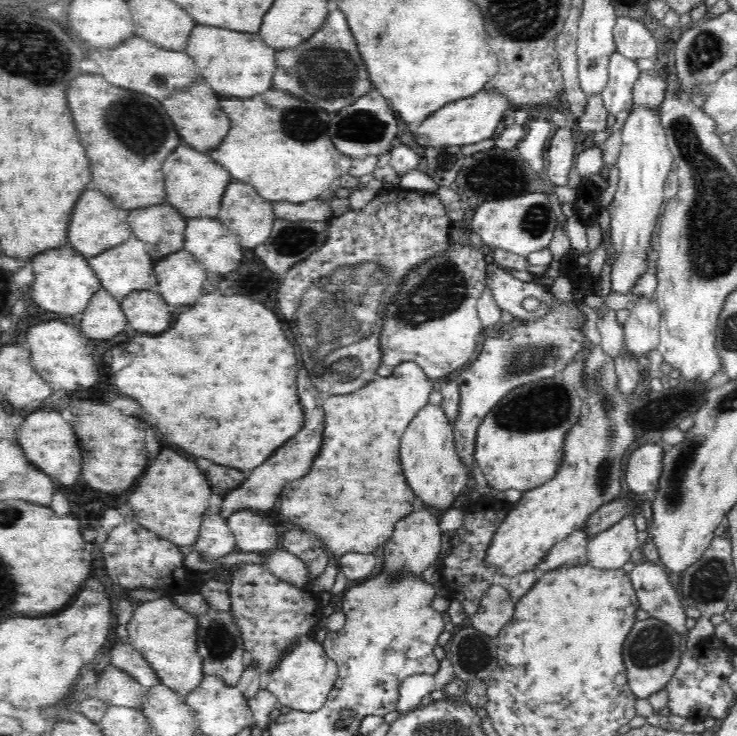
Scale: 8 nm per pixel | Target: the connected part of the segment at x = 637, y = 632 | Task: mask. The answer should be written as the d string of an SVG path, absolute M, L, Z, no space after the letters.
M649 617L637 620L623 644L623 661L627 670L627 679L631 692L638 699L648 700L650 696L667 687L676 667L680 664L680 634L669 624Z

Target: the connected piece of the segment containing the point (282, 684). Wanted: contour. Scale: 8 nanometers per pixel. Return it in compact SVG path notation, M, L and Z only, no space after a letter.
M315 639L296 645L270 672L267 689L275 694L283 706L294 711L317 711L327 699L337 680L337 664Z

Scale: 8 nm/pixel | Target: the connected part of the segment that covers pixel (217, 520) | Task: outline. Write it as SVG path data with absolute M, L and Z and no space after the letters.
M221 508L217 513L206 513L201 518L199 537L196 550L205 558L222 558L235 552L235 538L227 523L227 517L221 515Z

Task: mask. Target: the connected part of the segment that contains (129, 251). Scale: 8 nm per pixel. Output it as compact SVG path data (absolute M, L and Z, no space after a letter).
M132 236L125 243L87 258L87 264L102 283L103 290L106 290L114 299L121 301L130 296L132 292L156 291L158 275L155 272L154 259L150 256L147 248L145 243Z

